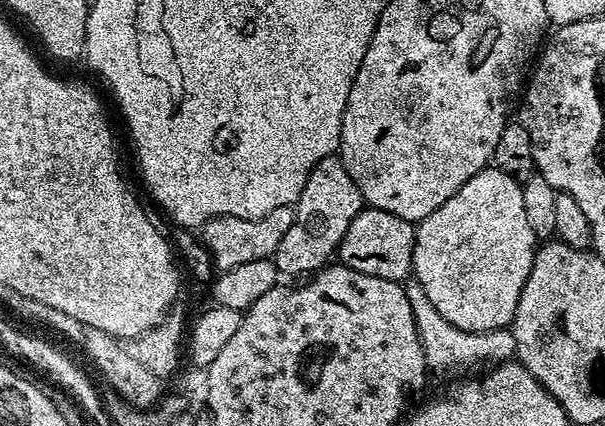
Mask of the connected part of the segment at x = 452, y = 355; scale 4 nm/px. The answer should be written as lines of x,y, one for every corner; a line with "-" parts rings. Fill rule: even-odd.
410,278
404,281
404,285
407,302
411,302
411,310
415,314
415,326
419,330
426,369
433,371
434,368
437,372
449,372
452,368
469,368
472,364
483,363
484,360
505,362
516,353
515,338
509,328
490,332
459,330
459,326
451,326
451,322
447,322
443,314
439,314
439,310
431,306
423,286
419,286
417,280

